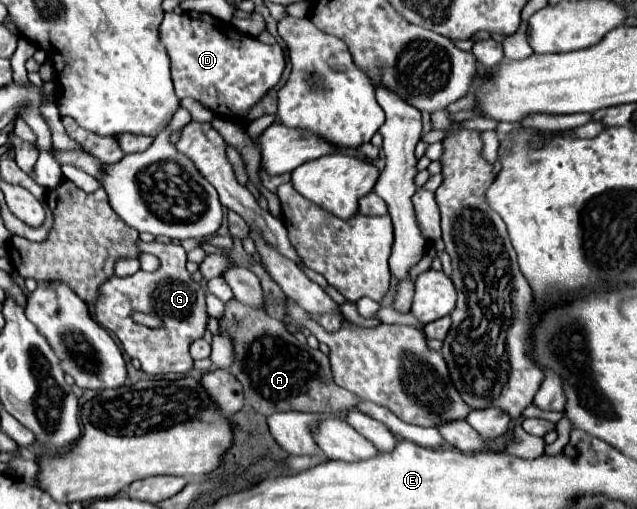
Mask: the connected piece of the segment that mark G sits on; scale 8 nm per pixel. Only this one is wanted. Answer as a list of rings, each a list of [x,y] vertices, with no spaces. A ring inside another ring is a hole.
[[[146,243],[144,249],[154,251],[162,265],[152,271],[136,271],[130,277],[110,277],[98,289],[98,299],[94,303],[96,321],[112,331],[124,351],[132,359],[140,359],[142,371],[146,373],[186,373],[192,369],[192,357],[188,347],[192,341],[204,337],[208,325],[206,309],[206,289],[192,279],[186,271],[186,251],[180,243]],[[136,311],[156,313],[164,325],[144,327],[132,319]]]

